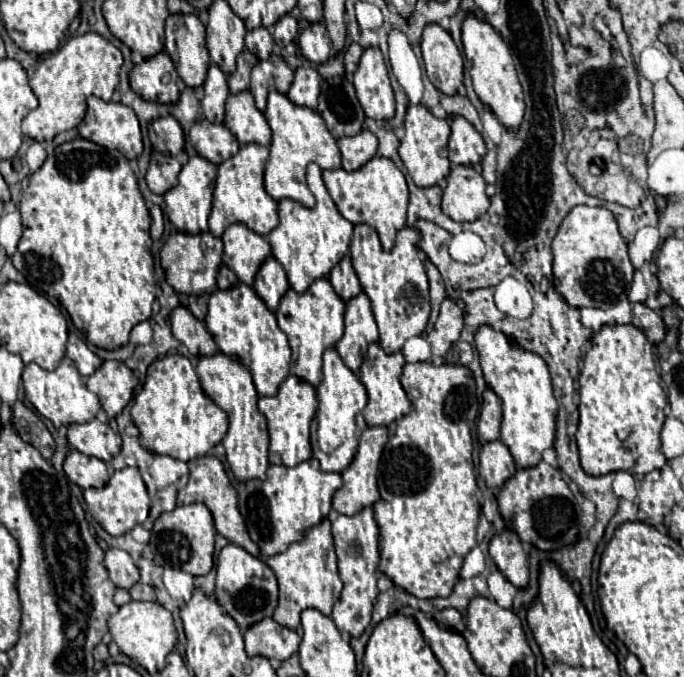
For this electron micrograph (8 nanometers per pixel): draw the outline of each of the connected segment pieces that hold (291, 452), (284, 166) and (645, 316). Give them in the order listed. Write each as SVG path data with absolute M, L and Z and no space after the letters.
M288 377L274 397L260 397L258 401L260 413L268 421L270 431L270 447L268 461L272 465L298 465L298 461L308 461L312 457L310 449L310 423L318 409L316 389L298 377Z
M270 93L268 107L264 111L266 121L272 129L272 145L270 145L270 159L264 171L264 187L266 193L274 201L294 199L304 207L314 207L314 197L306 185L306 167L310 163L320 165L320 169L340 169L340 149L336 139L326 129L322 117L308 107L294 105L286 95Z
M644 303L632 305L632 325L640 327L652 345L658 345L666 335L662 317L656 311L652 311L650 307L646 307Z

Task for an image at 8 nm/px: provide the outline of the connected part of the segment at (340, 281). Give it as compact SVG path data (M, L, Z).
M344 257L330 273L330 283L334 287L334 291L338 293L338 297L346 303L350 301L350 297L356 297L358 293L362 293L360 281L354 273L354 267L350 263L350 257Z

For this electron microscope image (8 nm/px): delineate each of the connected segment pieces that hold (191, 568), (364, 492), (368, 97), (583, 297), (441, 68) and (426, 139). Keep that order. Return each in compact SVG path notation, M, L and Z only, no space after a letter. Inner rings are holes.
M190 503L180 505L170 513L162 513L154 527L150 537L150 547L154 551L156 561L162 567L174 567L182 569L190 575L206 575L214 565L214 519L206 505L202 503Z
M366 427L362 437L360 437L360 447L358 447L358 453L354 457L354 461L350 463L350 467L342 473L342 479L344 479L344 487L340 491L336 491L334 499L332 499L332 505L334 509L340 513L340 515L354 515L358 513L358 509L364 509L364 507L372 507L380 493L378 493L378 483L376 483L376 477L378 477L378 465L380 465L380 457L382 457L382 449L384 449L384 443L388 439L388 433L386 433L386 427Z
M370 47L362 53L358 71L354 73L354 87L366 117L374 121L394 117L394 93L380 49Z
M576 205L562 221L554 241L554 287L570 307L610 309L626 297L632 285L634 267L628 257L628 245L620 235L618 223L606 207Z
M426 25L422 33L422 57L432 85L442 93L458 93L464 83L464 61L450 33L440 25Z
M410 105L406 111L404 129L406 129L406 137L400 143L400 157L404 161L404 167L408 169L408 175L414 179L418 187L438 185L450 173L450 161L448 161L450 125L448 121L436 119L424 105Z

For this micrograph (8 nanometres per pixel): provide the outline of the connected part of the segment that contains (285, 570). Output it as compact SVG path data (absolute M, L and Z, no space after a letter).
M322 521L314 529L306 531L304 541L292 543L284 553L274 555L266 561L276 573L280 585L280 601L274 613L274 621L298 631L300 629L300 613L304 609L318 609L324 615L332 613L332 607L342 591L342 581L336 567L336 553L330 535L330 521Z

